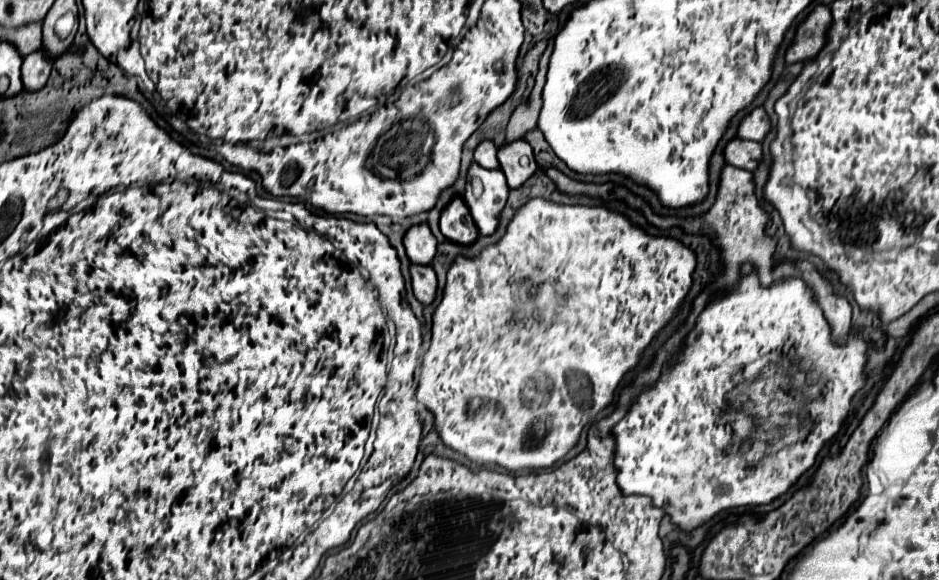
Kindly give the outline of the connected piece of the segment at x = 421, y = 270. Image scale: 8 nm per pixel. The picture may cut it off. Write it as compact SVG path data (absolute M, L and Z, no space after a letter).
M412 265L410 267L410 275L412 275L412 289L416 299L422 305L430 305L436 297L436 287L438 287L438 279L432 267L424 267L424 265Z

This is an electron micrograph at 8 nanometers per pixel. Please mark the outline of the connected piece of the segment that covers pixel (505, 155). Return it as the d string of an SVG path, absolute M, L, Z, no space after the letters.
M524 139L508 143L502 149L498 149L498 161L508 179L510 189L522 187L538 169L532 147Z

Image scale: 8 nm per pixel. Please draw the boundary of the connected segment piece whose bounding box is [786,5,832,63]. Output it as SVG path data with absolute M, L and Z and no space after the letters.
M818 5L798 27L794 45L786 51L788 63L806 63L814 59L828 41L828 29L832 25L832 13L828 7Z

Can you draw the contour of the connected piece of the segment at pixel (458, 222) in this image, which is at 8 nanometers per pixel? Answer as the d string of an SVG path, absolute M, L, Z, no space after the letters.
M454 197L450 205L442 211L440 231L448 241L458 245L472 245L476 241L478 227L474 225L474 219L460 197Z

